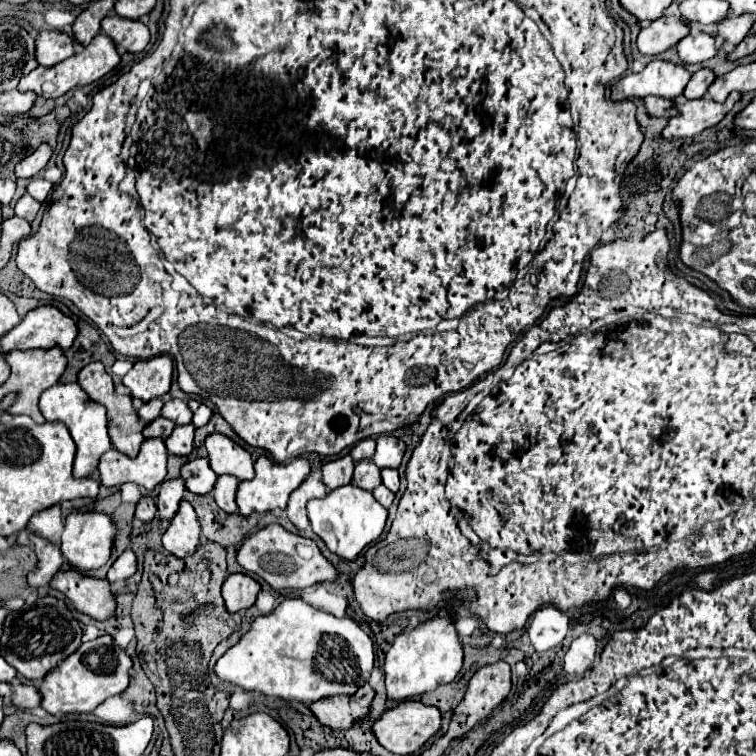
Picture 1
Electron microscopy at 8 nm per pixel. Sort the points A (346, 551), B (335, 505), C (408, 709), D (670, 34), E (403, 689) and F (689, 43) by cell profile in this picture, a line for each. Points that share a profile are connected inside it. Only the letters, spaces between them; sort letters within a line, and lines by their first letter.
A B
C
D
E
F

